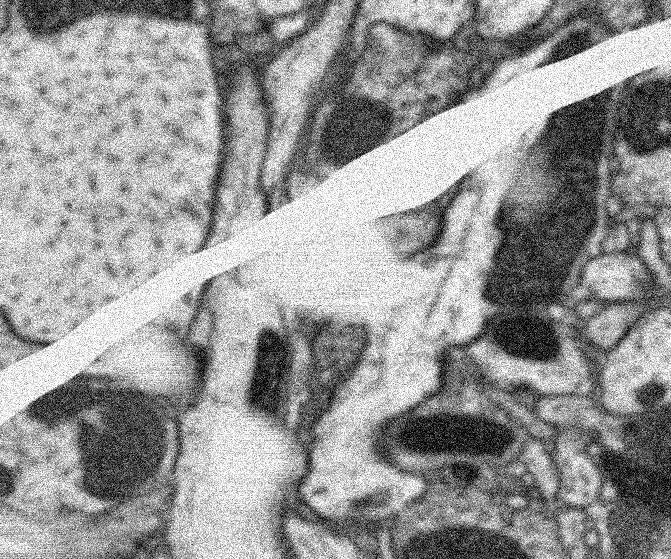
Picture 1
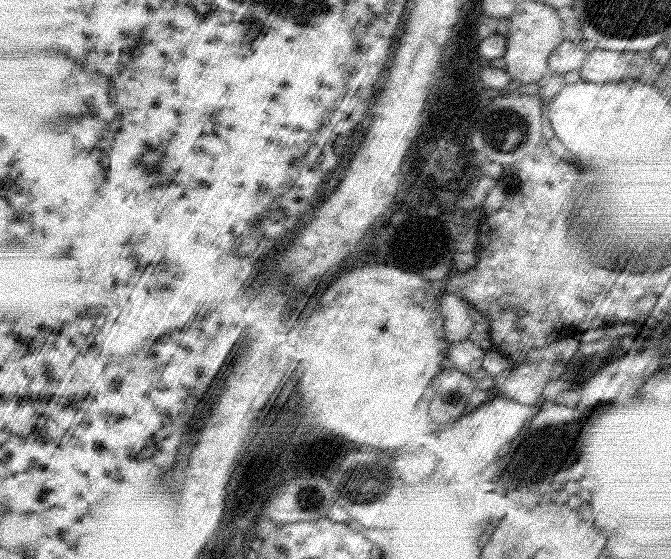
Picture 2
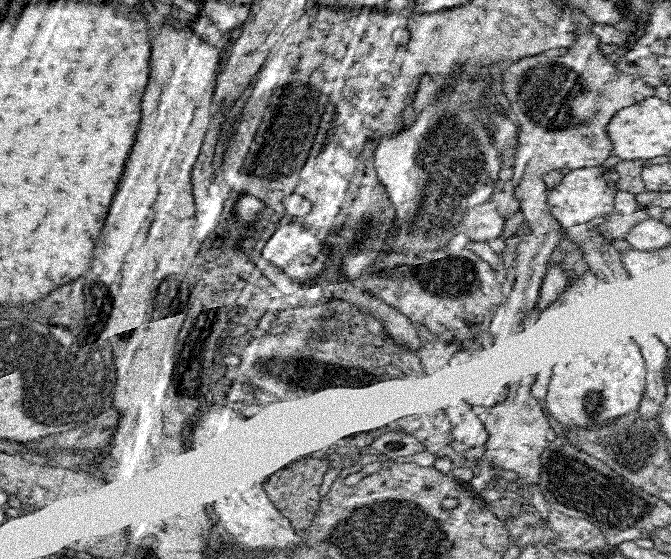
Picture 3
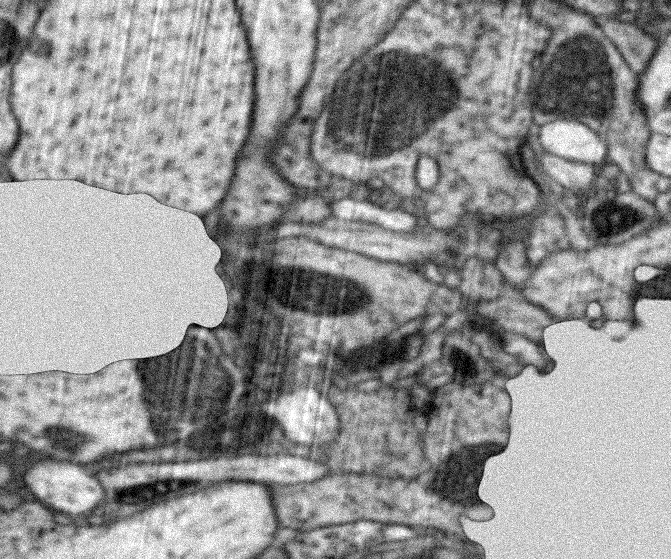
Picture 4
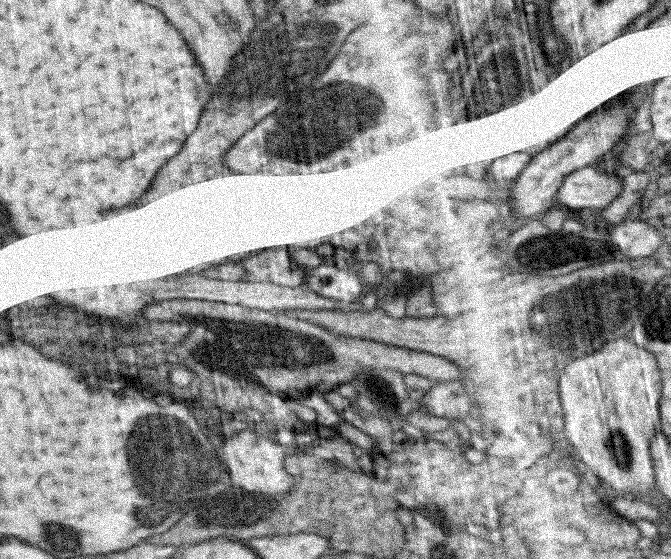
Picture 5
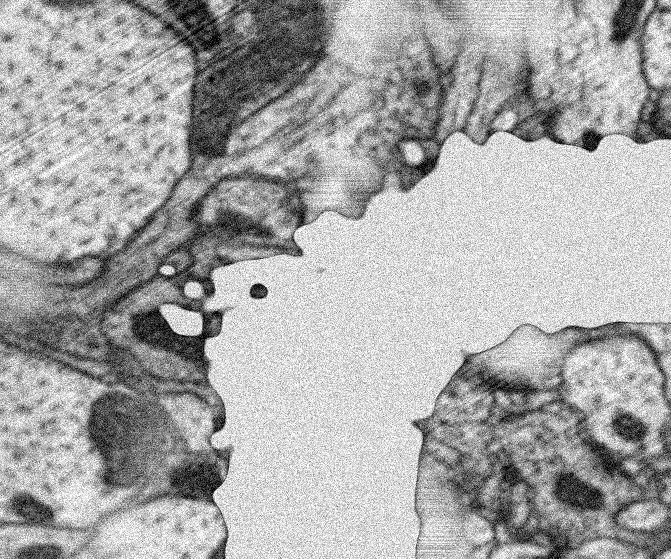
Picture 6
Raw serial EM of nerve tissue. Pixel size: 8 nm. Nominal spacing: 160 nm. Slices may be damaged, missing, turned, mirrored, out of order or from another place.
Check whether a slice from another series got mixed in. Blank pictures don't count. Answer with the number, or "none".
2

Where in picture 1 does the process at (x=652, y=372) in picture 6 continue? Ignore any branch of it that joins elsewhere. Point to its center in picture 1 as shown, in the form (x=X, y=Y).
(x=659, y=364)

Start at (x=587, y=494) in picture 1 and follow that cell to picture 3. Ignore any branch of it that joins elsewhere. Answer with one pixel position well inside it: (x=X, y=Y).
(x=517, y=432)

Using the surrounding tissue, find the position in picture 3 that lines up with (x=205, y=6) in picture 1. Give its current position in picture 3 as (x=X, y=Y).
(x=156, y=14)

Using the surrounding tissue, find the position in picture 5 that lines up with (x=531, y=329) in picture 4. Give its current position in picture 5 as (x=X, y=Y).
(x=477, y=386)

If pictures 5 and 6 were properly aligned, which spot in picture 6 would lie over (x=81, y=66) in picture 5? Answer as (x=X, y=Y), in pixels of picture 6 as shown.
(x=68, y=98)

